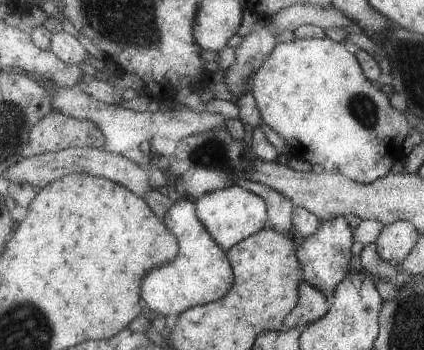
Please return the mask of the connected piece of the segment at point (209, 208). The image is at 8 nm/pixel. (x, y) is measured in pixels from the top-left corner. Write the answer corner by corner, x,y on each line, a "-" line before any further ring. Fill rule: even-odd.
234,185
225,189
215,190
203,198
195,200
197,215
215,242
227,251
249,238
253,234
264,230
268,220
268,203
261,196
246,190
246,185

